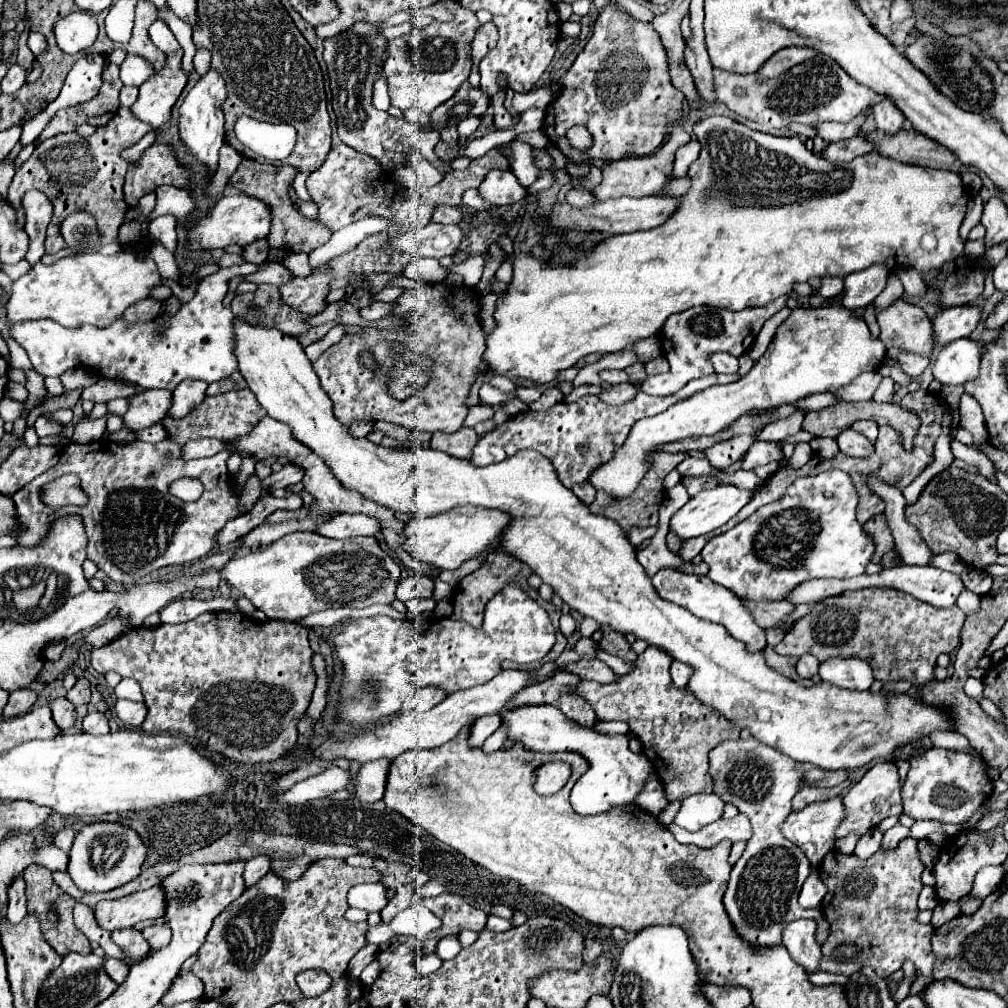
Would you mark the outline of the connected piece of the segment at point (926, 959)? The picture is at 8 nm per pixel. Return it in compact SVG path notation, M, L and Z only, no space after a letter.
M909 837L903 839L897 849L887 853L877 851L867 861L855 855L841 855L831 851L819 867L821 879L829 887L821 909L831 921L831 937L821 947L823 955L827 959L841 961L835 955L835 947L841 943L853 943L859 947L859 955L853 961L861 961L873 967L879 977L893 975L907 959L915 963L921 975L931 977L935 959L931 953L933 927L917 923L917 897L923 889L923 869L925 867L921 865L917 853L917 841Z

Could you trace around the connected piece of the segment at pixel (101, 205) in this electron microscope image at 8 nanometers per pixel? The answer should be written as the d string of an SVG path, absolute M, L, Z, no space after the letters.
M121 107L117 115L91 137L81 137L77 133L59 133L33 151L27 163L15 173L13 183L9 187L7 203L17 213L17 227L25 227L23 209L19 209L19 197L27 189L41 189L53 203L53 219L47 231L45 249L47 253L57 253L63 249L63 237L59 233L59 225L65 221L69 213L75 209L87 209L99 221L99 229L103 233L103 245L113 243L117 239L117 231L127 213L127 203L123 201L123 183L127 173L127 163L121 159L121 151L133 143L137 143L143 135L147 135L153 127L141 119L137 119L129 107Z

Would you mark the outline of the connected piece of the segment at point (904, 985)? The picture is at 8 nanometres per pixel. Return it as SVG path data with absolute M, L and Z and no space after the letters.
M909 977L909 978L904 978L897 991L892 995L894 1001L898 1004L900 1003L903 999L905 999L910 992L910 988L912 986L912 983L914 981L914 977Z

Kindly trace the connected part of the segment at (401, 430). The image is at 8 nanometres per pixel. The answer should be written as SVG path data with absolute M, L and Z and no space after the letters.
M377 421L373 427L373 431L381 430L387 436L397 439L400 442L406 442L409 439L411 431L405 429L404 427L387 423L383 421Z

